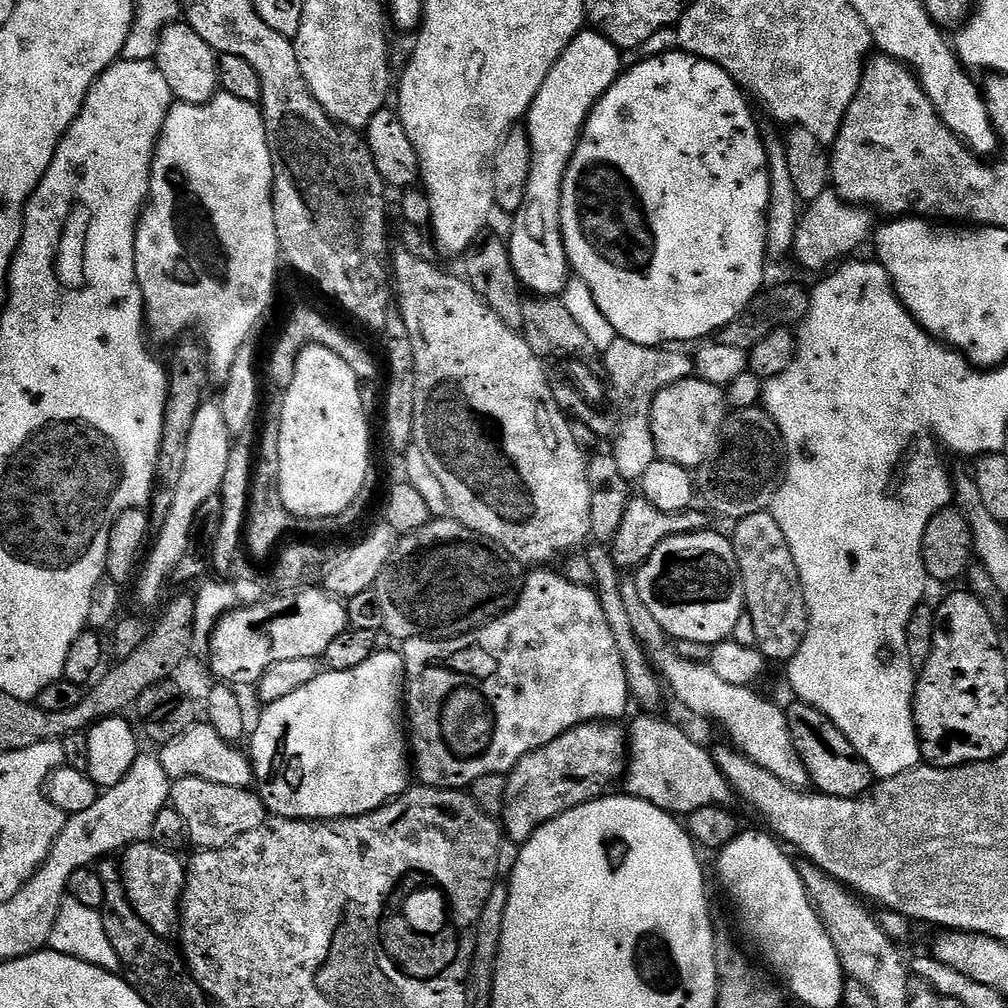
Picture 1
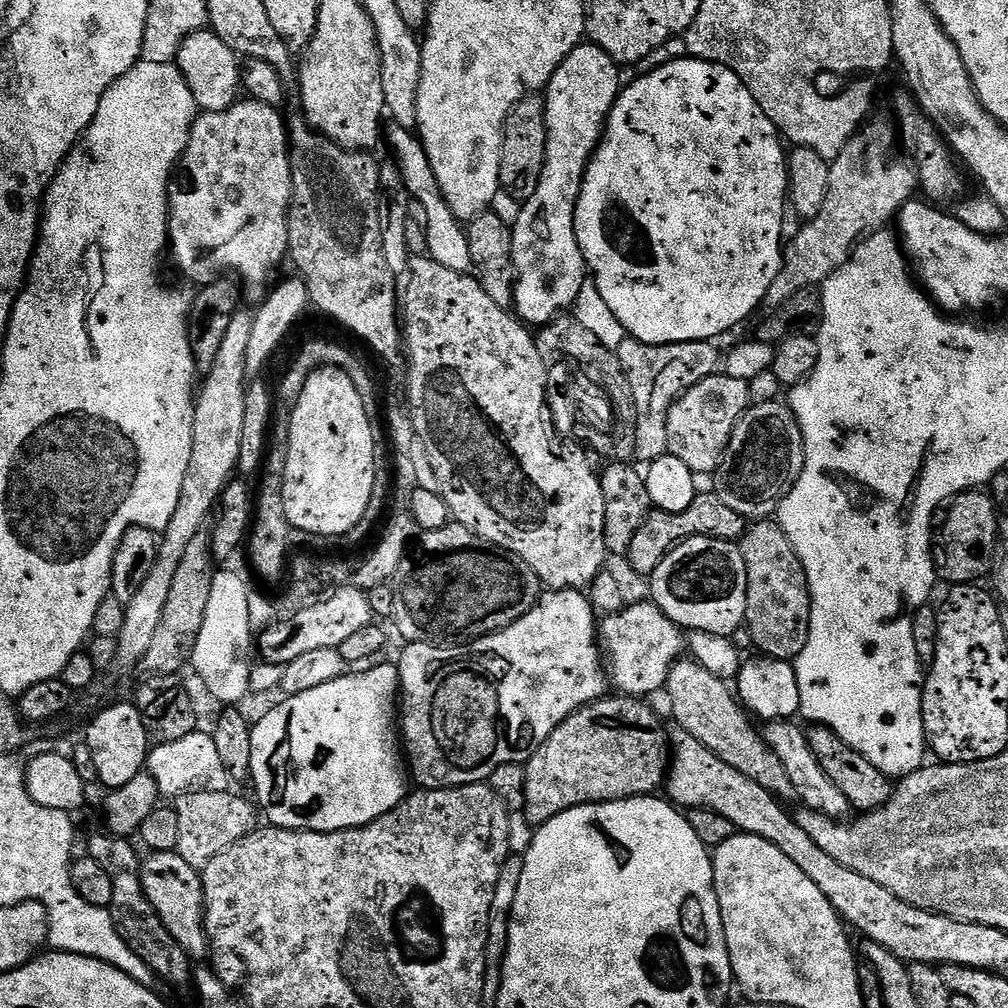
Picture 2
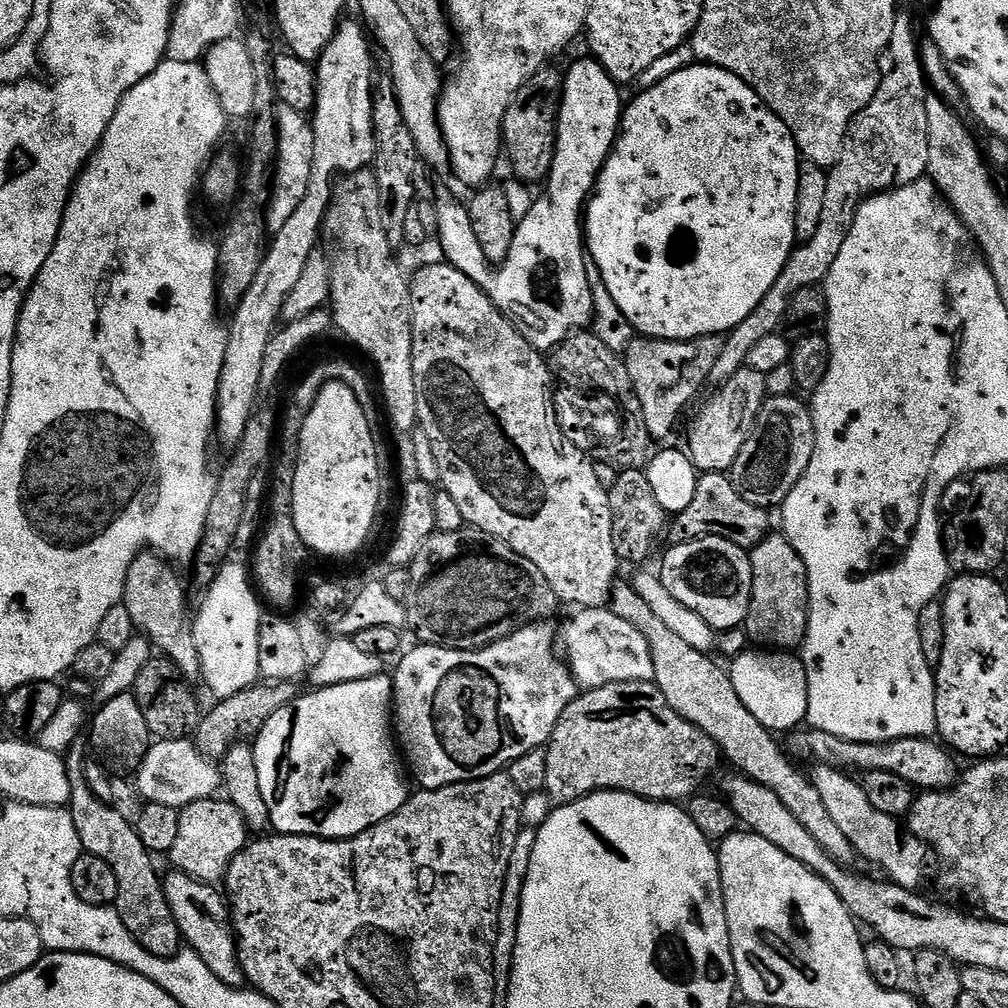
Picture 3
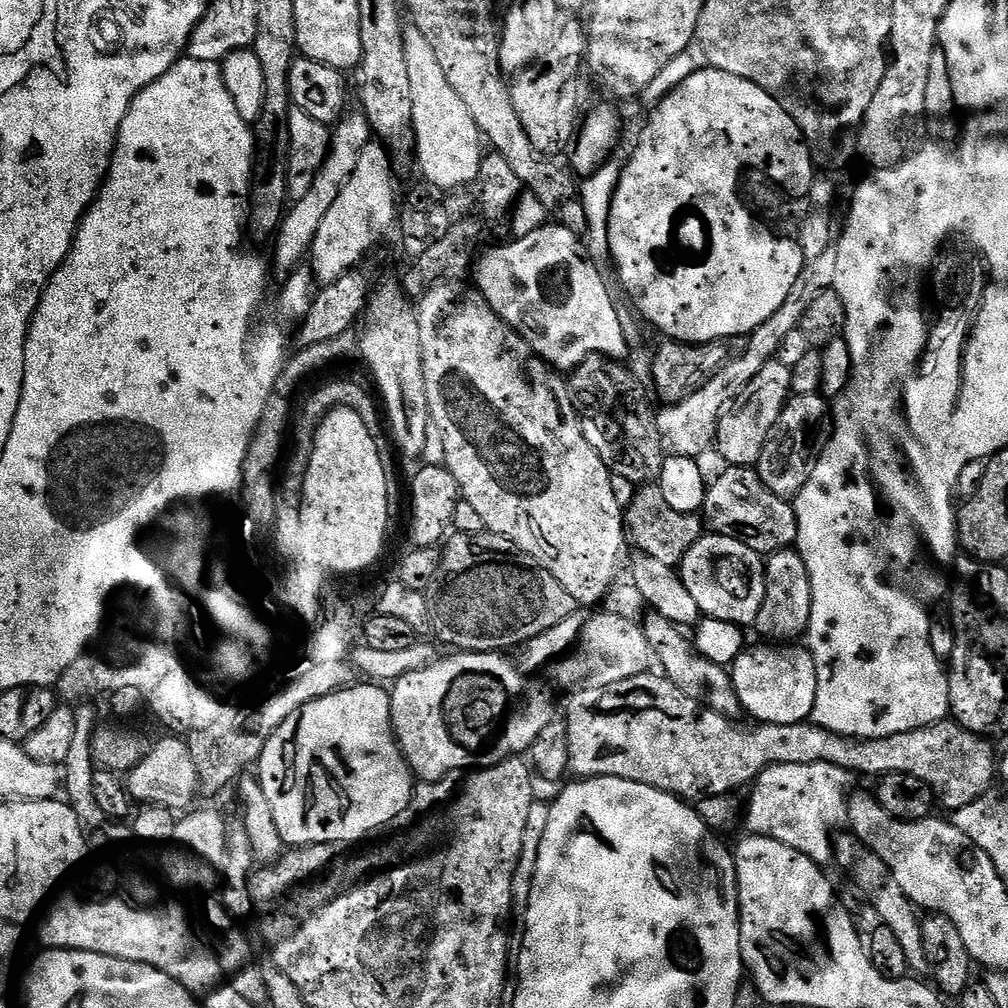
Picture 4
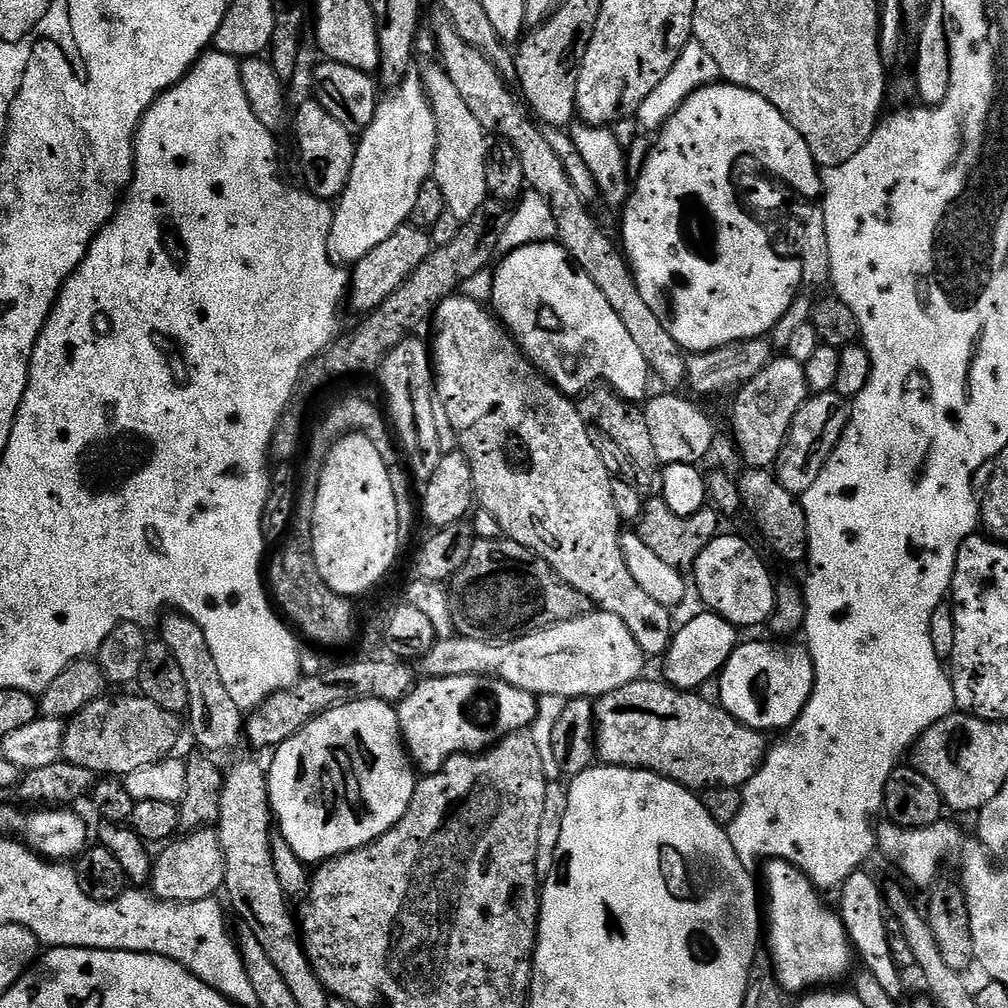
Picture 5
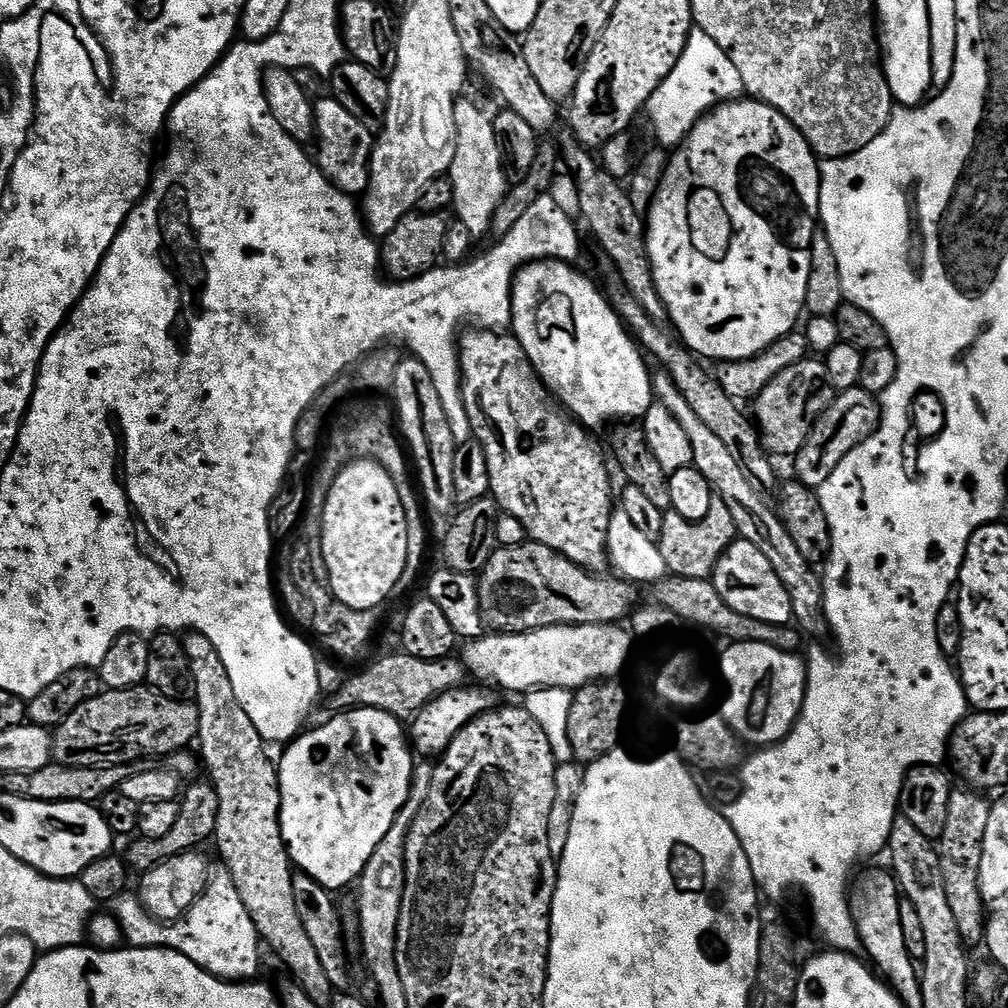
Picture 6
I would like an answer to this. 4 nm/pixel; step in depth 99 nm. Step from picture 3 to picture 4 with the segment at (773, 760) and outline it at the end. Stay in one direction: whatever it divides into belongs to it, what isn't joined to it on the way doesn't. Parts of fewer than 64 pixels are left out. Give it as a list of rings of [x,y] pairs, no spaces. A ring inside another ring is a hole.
[[[649,611],[643,617],[642,627],[646,634],[646,642],[651,655],[661,664],[663,675],[667,676],[678,690],[682,690],[690,698],[699,700],[701,704],[714,711],[720,712],[723,716],[736,718],[741,715],[740,699],[736,693],[736,687],[732,685],[732,678],[729,669],[723,664],[716,664],[701,656],[696,651],[696,645],[691,639],[683,636],[681,629],[674,622],[662,618],[662,614]],[[664,667],[664,668],[663,668]],[[739,714],[739,715],[738,715]],[[844,830],[844,833],[837,835],[834,840],[834,864],[837,864],[846,875],[852,879],[852,884],[864,895],[864,900],[876,911],[876,916],[881,925],[894,930],[902,950],[906,953],[906,962],[909,971],[917,977],[924,978],[931,973],[929,958],[926,957],[925,940],[922,938],[922,920],[919,911],[902,886],[898,886],[894,874],[890,874],[890,866],[874,854],[858,837],[852,835],[851,831]]]

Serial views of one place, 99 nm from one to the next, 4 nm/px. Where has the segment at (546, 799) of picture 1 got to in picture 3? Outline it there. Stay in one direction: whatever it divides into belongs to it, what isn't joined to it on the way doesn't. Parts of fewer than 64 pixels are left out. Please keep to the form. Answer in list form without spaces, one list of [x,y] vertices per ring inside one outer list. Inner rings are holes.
[[[650,680],[614,682],[581,691],[576,700],[562,710],[562,718],[558,718],[558,726],[554,726],[546,751],[544,792],[556,806],[580,800],[592,792],[625,792],[647,800],[684,802],[697,795],[720,762],[722,764],[719,746],[670,707],[666,694]]]

